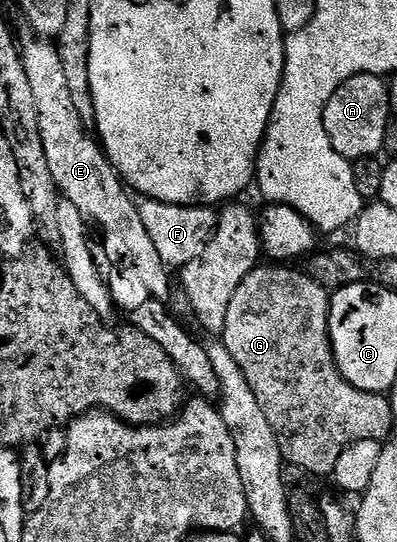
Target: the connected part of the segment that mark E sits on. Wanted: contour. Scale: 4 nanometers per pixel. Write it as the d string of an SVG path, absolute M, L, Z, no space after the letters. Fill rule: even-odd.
M31 31L21 32L18 37L22 63L26 67L26 76L34 94L34 104L38 111L38 132L42 134L42 148L46 151L46 163L50 167L50 175L54 175L54 183L60 191L61 198L78 207L84 216L85 222L100 228L104 236L104 253L108 256L110 264L116 268L116 273L136 293L142 293L145 298L168 299L174 289L174 281L170 276L168 266L158 259L158 251L146 232L142 223L139 204L128 198L129 190L126 188L121 176L108 160L99 140L89 130L84 128L82 119L78 119L78 111L70 99L70 91L66 84L66 74L62 71L62 59L58 59L58 51L51 40L38 37Z

